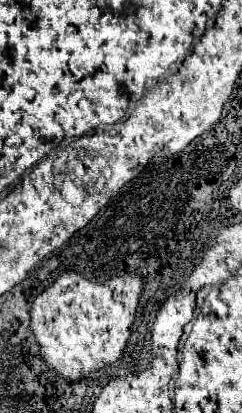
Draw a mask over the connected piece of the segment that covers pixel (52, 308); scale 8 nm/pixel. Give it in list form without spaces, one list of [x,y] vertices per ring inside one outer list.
[[[77,272],[59,276],[45,292],[33,300],[31,330],[41,346],[45,362],[67,380],[75,382],[93,370],[117,362],[129,340],[141,296],[141,276],[117,276],[105,284],[95,284]]]

